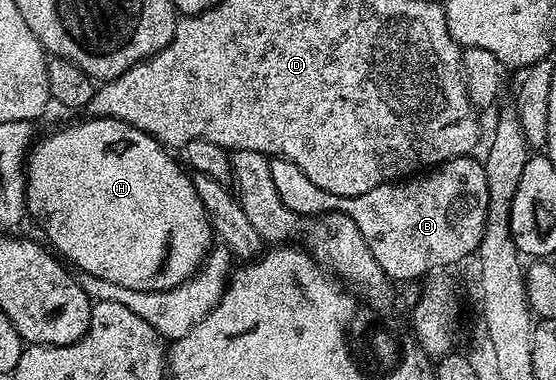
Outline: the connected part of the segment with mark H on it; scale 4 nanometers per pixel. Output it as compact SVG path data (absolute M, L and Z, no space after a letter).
M86 117L84 121L77 122L74 126L65 126L47 138L41 139L40 137L33 144L29 151L25 171L25 204L28 213L34 214L38 224L45 229L45 234L49 237L50 242L48 245L66 263L71 262L78 266L76 269L80 273L99 276L99 280L111 280L111 284L119 284L123 288L135 288L136 290L170 290L183 285L201 267L206 254L209 253L215 242L215 231L209 224L209 217L205 215L205 209L199 200L199 192L195 192L192 177L187 173L186 167L178 159L177 163L169 155L172 153L160 142L156 142L152 136L143 133L142 130L136 130L134 126L128 126L125 122L120 122L117 118Z

